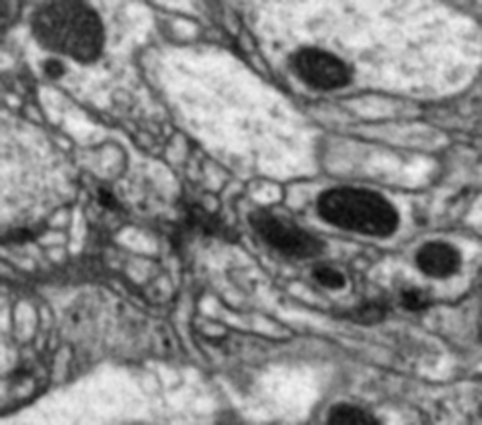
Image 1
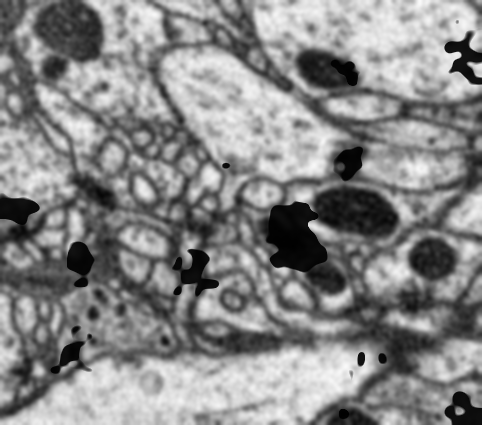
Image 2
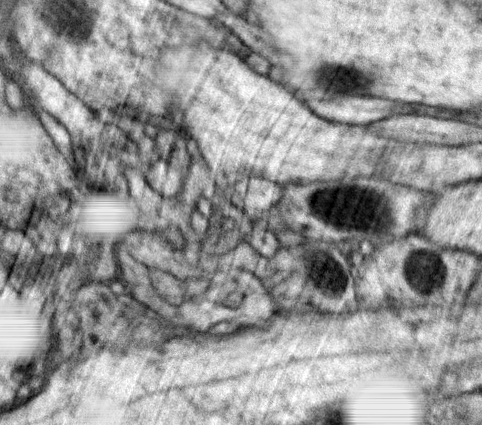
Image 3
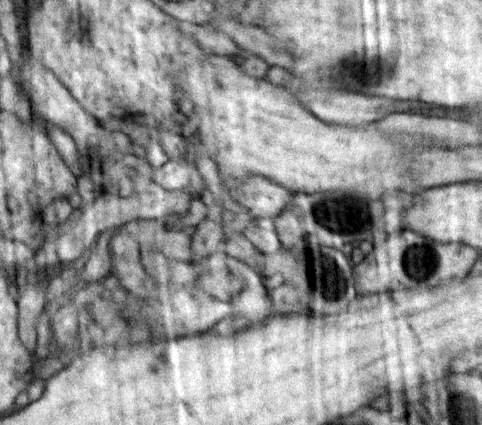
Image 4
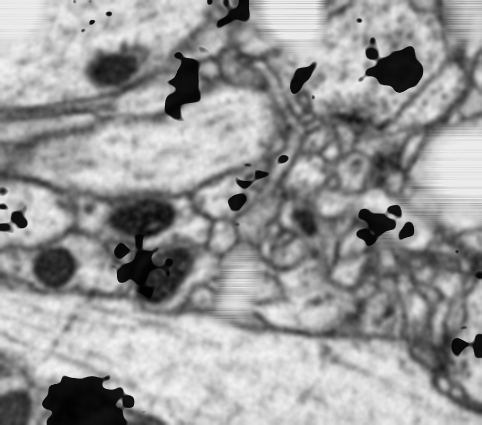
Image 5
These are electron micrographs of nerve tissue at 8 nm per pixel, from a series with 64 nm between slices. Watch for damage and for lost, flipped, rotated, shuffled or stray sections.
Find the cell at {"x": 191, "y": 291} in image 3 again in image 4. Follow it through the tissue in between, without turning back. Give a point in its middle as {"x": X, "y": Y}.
{"x": 206, "y": 238}

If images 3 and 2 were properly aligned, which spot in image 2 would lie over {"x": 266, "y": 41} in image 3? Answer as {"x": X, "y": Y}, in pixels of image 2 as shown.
{"x": 259, "y": 36}

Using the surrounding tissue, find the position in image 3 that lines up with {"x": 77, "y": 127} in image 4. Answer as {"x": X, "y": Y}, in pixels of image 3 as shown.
{"x": 71, "y": 119}

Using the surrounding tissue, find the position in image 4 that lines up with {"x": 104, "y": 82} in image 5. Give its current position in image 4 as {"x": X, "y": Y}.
{"x": 381, "y": 83}

